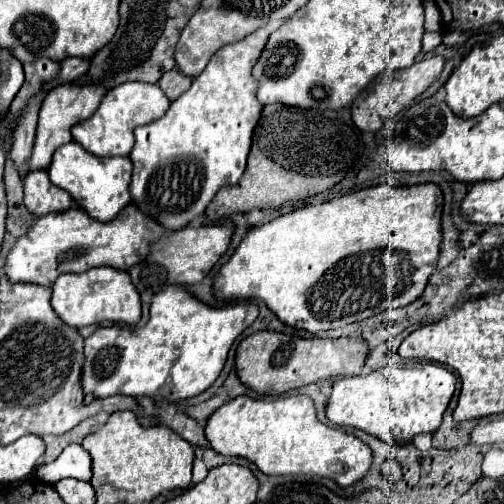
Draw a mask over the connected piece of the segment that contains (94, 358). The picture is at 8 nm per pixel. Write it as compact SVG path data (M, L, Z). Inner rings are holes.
M166 287L152 297L150 319L144 327L100 327L84 341L84 367L82 367L82 389L84 395L94 395L96 399L106 399L112 395L132 395L132 397L152 397L156 403L168 401L178 403L182 399L196 397L204 393L220 375L228 351L234 339L258 317L258 307L254 303L230 303L228 307L208 307L194 299L186 289Z

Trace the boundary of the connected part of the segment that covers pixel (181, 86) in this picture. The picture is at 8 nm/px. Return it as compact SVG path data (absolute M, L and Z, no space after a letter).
M172 69L172 71L168 71L168 73L158 81L158 85L160 85L160 89L166 93L166 97L168 97L170 101L174 101L174 99L178 99L184 91L190 89L192 79L186 77L186 75L182 75L178 69Z

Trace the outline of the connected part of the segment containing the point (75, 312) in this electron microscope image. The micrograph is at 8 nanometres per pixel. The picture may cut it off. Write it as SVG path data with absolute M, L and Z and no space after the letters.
M98 267L84 273L66 273L52 285L52 309L70 327L86 327L108 323L136 325L140 321L140 295L134 289L130 275L110 267Z

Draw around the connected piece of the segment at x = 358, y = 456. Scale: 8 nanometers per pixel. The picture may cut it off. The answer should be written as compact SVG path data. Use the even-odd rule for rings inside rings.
M308 395L256 401L236 397L226 401L206 423L210 447L226 457L244 457L264 475L318 475L346 489L368 475L374 453L352 433L332 429L318 421L314 401Z

